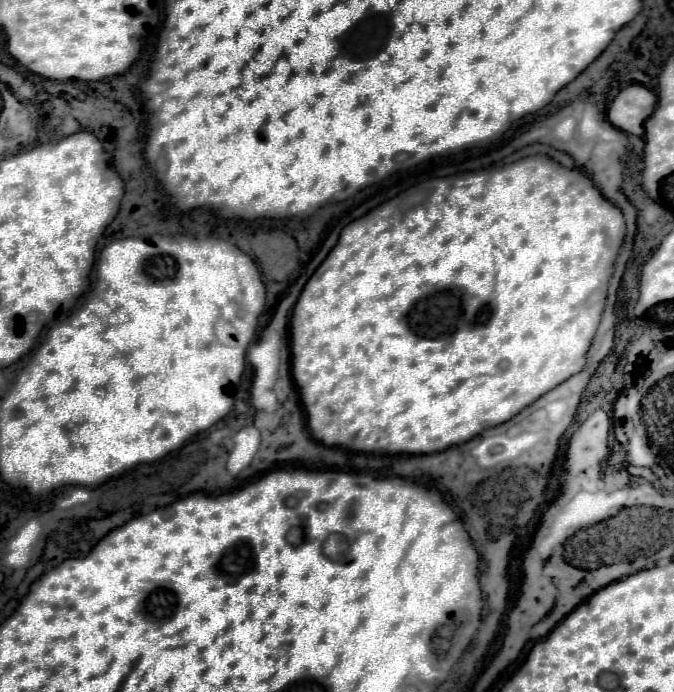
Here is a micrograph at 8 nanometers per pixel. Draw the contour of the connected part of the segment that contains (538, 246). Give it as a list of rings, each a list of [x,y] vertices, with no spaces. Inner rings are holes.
[[[540,155],[520,159],[500,169],[482,169],[476,173],[426,181],[352,221],[342,229],[336,247],[304,285],[290,317],[290,373],[300,391],[312,437],[322,445],[358,453],[428,455],[466,443],[484,429],[506,423],[584,367],[586,351],[604,311],[608,281],[624,233],[626,225],[622,211],[610,205],[586,175],[578,169],[564,169],[556,161]]]

